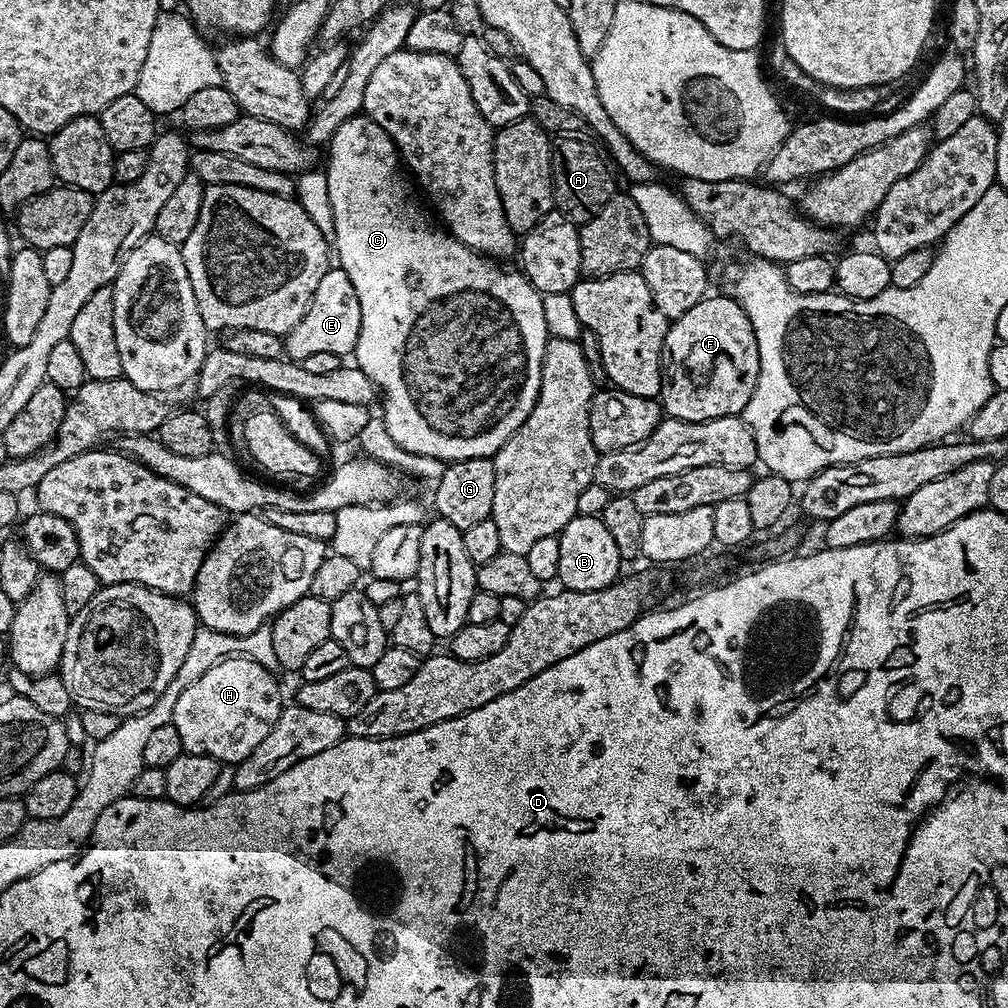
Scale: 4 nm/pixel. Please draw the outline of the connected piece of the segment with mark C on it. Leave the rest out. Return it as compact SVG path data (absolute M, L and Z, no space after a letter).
M363 115L361 118L342 122L335 136L328 141L326 151L328 151L326 173L336 231L334 250L340 255L339 267L343 268L350 282L354 282L354 290L358 293L358 302L362 306L362 326L356 343L354 364L376 383L377 389L382 393L382 404L384 400L382 417L386 430L402 450L412 451L416 455L426 455L428 458L495 457L497 448L503 446L520 429L522 422L526 422L530 410L534 410L534 402L540 393L542 358L546 354L546 346L550 339L544 313L544 296L524 277L523 272L515 267L503 268L500 265L503 263L497 262L493 257L481 256L472 248L465 248L462 242L452 239L451 232L441 230L439 227L436 229L424 217L419 202L408 193L408 184L400 177L402 161L399 152L394 150L389 136L386 136L381 128L377 128L376 123L368 116Z

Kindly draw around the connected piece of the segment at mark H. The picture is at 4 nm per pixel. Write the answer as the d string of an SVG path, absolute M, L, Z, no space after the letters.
M231 656L206 670L202 678L190 682L186 690L178 697L178 702L174 702L172 711L172 725L178 730L182 737L182 746L185 752L202 754L215 760L219 760L221 765L235 766L241 760L246 759L250 750L274 730L274 722L278 722L280 709L285 707L286 700L280 697L280 684L276 681L277 673L271 668L262 666L245 656Z

